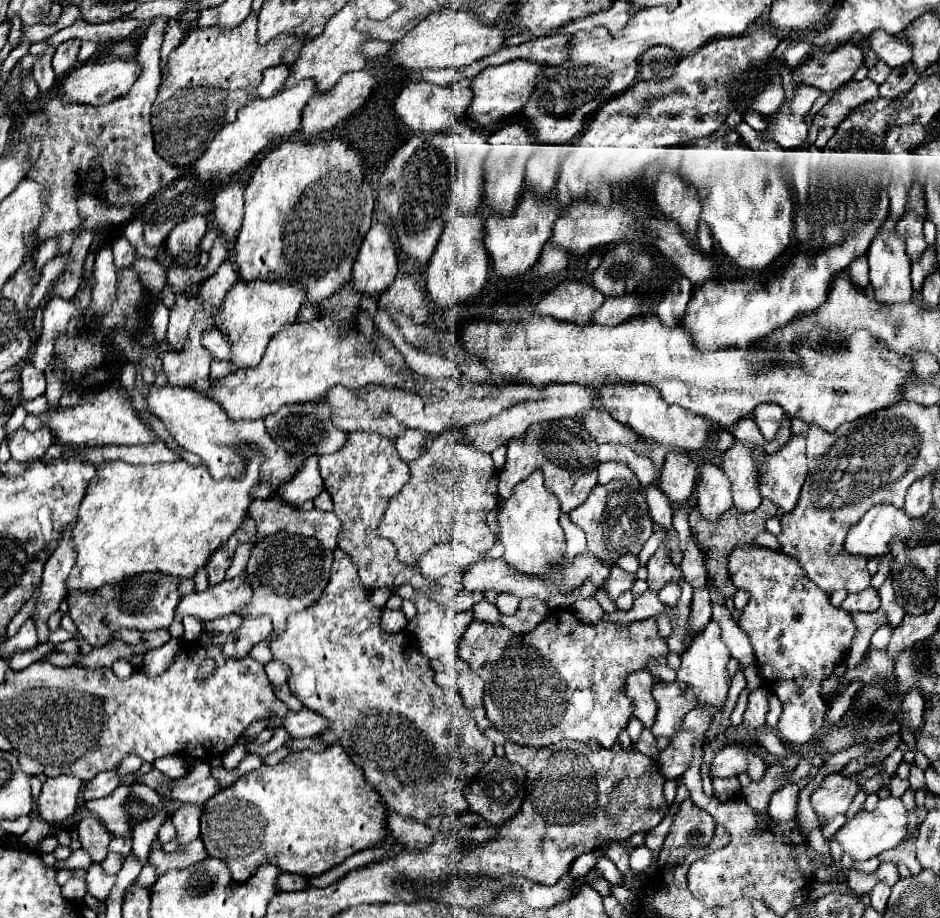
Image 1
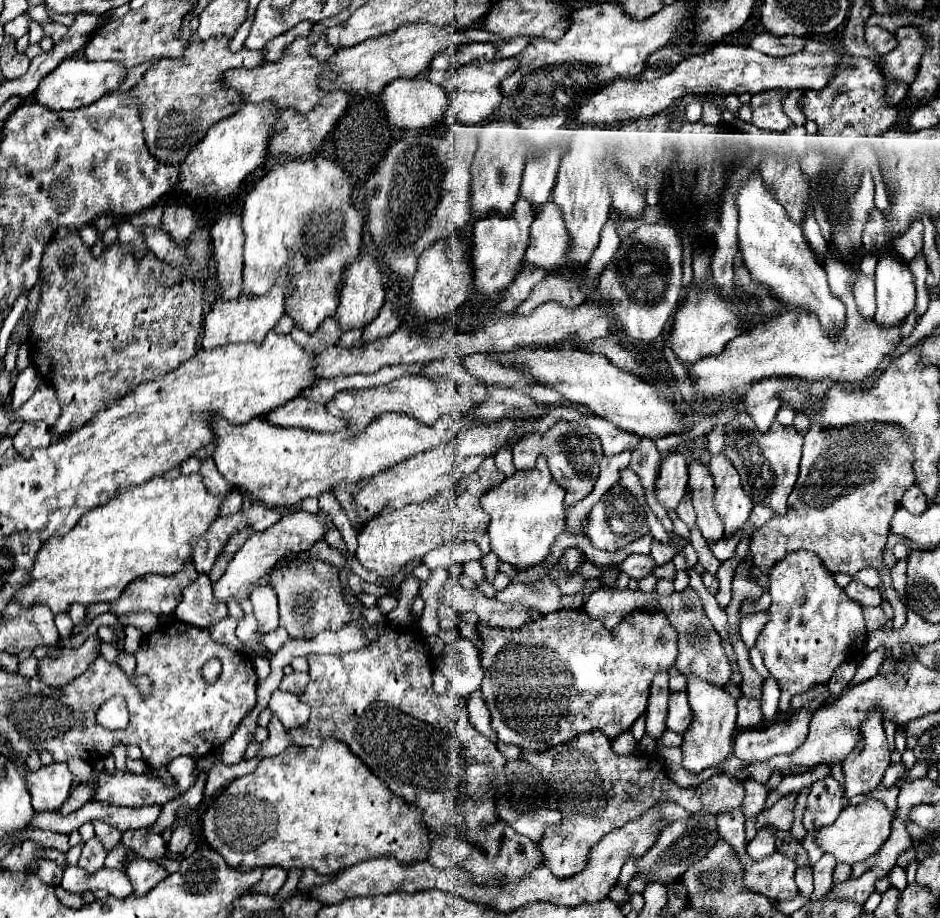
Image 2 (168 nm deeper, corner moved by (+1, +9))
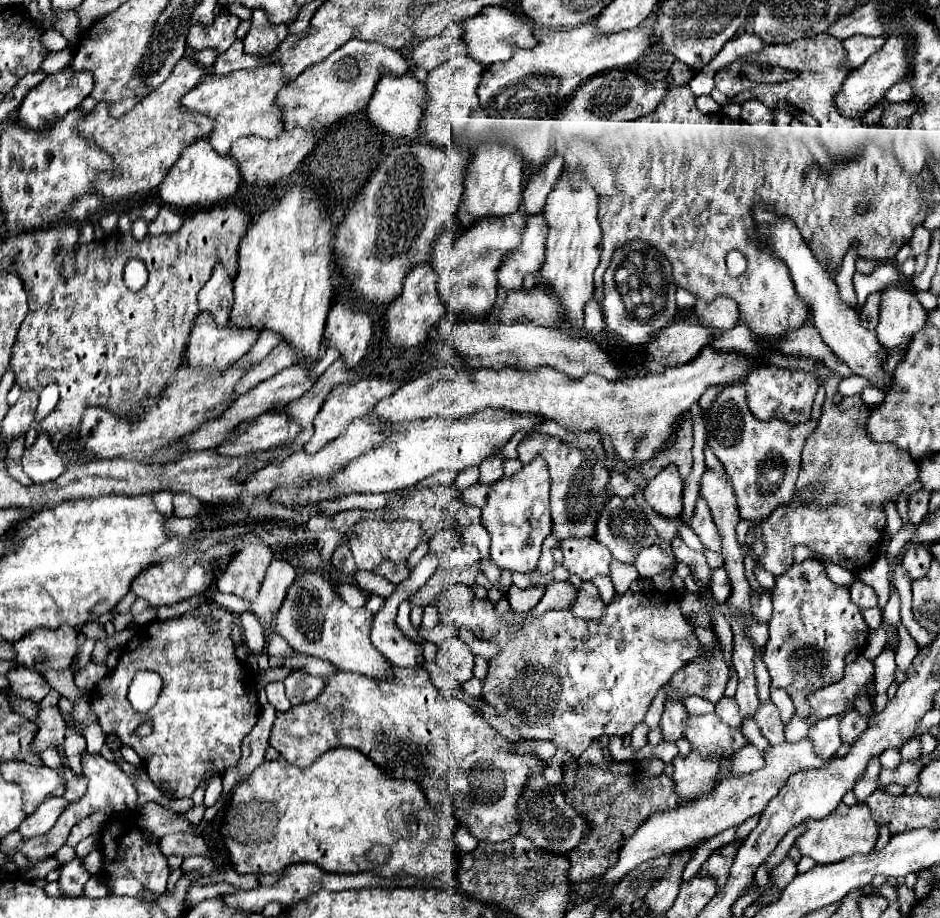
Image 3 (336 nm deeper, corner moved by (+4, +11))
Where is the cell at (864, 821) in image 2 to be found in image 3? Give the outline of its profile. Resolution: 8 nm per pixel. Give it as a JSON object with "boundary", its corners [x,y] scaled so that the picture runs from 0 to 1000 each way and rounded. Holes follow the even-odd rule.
{"boundary":[[[895,876],[888,887],[880,889],[878,893],[856,893],[856,906],[848,911],[846,922],[854,932],[863,932],[869,941],[886,941],[897,935],[903,935],[905,930],[922,930],[931,924],[935,902],[927,891],[927,882],[922,876],[910,876],[899,878]]]}

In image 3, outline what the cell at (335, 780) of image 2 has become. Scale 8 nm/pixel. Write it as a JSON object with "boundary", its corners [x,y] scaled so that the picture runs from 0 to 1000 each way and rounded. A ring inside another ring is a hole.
{"boundary":[[[361,815],[361,817],[350,817],[348,821],[339,824],[329,837],[314,837],[310,834],[307,830],[303,830],[301,826],[297,828],[290,828],[290,830],[280,830],[263,850],[254,852],[246,865],[246,871],[241,876],[241,882],[239,882],[239,895],[237,895],[237,913],[239,913],[239,919],[241,919],[241,926],[246,930],[246,939],[248,939],[248,946],[254,950],[254,952],[297,952],[301,950],[307,941],[316,941],[316,939],[331,939],[331,941],[337,941],[339,946],[344,946],[346,950],[356,950],[356,952],[382,952],[382,950],[395,950],[399,954],[407,954],[407,956],[433,956],[433,954],[441,954],[441,956],[467,956],[471,961],[476,961],[478,965],[484,965],[486,961],[486,919],[482,917],[482,904],[486,902],[486,895],[484,895],[484,889],[482,889],[482,882],[480,878],[476,876],[469,885],[463,885],[463,878],[459,878],[450,865],[450,861],[446,858],[444,852],[439,850],[427,850],[422,852],[420,847],[407,843],[390,824],[386,824],[384,819],[380,817],[373,817],[373,815]],[[397,919],[410,919],[416,924],[416,932],[412,937],[412,941],[407,943],[399,943],[395,946],[395,939],[390,937],[390,928]]]}

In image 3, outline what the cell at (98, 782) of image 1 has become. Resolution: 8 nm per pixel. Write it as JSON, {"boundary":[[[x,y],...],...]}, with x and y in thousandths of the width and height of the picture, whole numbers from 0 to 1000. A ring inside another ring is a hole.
{"boundary":[[[54,867],[50,869],[39,882],[37,887],[29,889],[20,900],[18,900],[18,906],[24,911],[24,913],[31,913],[31,911],[41,911],[41,908],[48,908],[56,902],[56,898],[61,895],[63,887],[69,882],[71,878],[71,871],[67,869],[61,869],[61,867]]]}

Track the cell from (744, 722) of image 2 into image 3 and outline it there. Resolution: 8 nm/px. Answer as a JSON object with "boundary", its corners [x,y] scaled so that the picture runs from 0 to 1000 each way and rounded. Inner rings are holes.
{"boundary":[[[795,784],[790,786],[790,800],[797,806],[797,810],[801,810],[807,819],[814,819],[816,815],[820,815],[820,810],[816,808],[816,804],[810,800],[807,789],[803,784]]]}

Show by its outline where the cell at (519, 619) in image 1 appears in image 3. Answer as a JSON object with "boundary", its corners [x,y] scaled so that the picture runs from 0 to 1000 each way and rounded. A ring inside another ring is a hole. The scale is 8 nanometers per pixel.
{"boundary":[[[378,623],[376,634],[380,634],[380,638],[393,649],[401,647],[401,649],[414,651],[418,647],[418,643],[420,643],[420,636],[412,634],[410,630],[403,630],[401,625],[395,625],[395,623]]]}

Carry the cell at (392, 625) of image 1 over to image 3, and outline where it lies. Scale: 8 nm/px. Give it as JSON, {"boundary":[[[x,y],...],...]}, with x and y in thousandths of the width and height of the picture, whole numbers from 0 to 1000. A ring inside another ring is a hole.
{"boundary":[[[329,623],[318,625],[305,645],[305,651],[293,673],[293,688],[324,715],[350,719],[361,730],[386,734],[403,743],[418,743],[418,723],[395,702],[395,675],[397,669],[393,664],[371,662],[341,625]]]}

